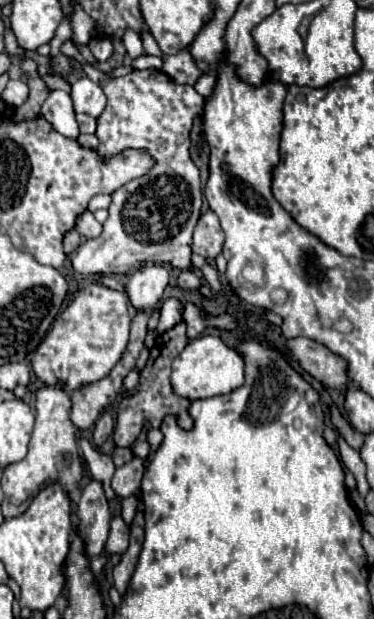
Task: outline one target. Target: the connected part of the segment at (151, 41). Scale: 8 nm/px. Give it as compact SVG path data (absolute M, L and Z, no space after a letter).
M144 30L140 33L140 36L141 36L143 48L146 54L161 57L162 52L159 49L152 34L149 31Z

